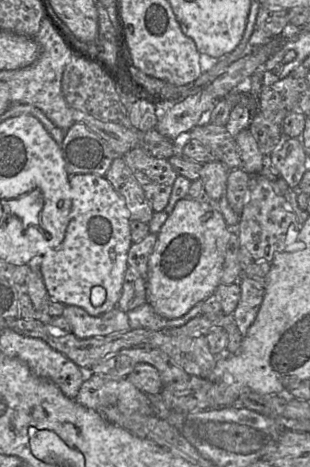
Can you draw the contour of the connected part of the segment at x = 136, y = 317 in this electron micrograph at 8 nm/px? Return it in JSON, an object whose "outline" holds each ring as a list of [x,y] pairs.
{"outline":[[[145,303],[140,307],[127,312],[126,314],[129,318],[130,330],[161,330],[181,327],[189,322],[191,319],[197,317],[200,313],[201,303],[198,303],[182,317],[168,320],[159,316],[148,303]]]}

